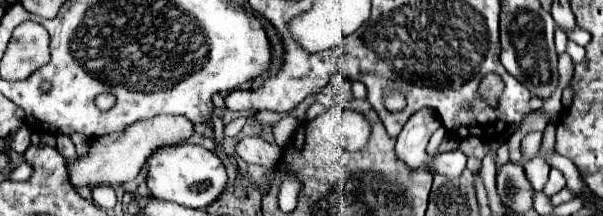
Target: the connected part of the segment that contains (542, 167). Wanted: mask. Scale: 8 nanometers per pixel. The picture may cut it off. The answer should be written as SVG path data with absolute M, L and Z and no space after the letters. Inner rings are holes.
M533 157L531 161L523 163L523 169L525 169L525 175L527 175L531 187L535 191L541 191L543 185L545 185L545 181L547 181L547 175L549 175L551 167L541 157Z

